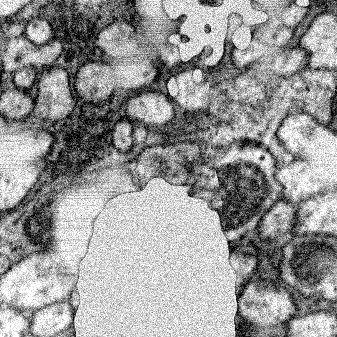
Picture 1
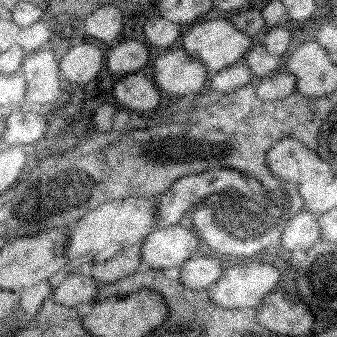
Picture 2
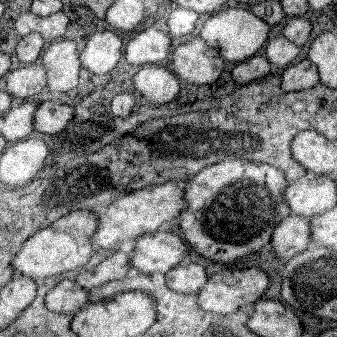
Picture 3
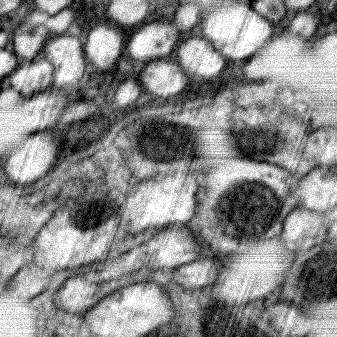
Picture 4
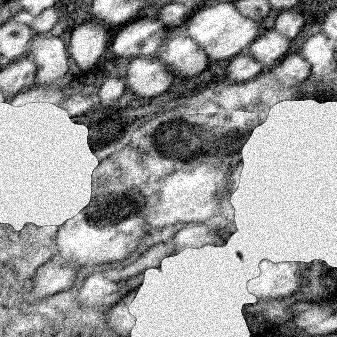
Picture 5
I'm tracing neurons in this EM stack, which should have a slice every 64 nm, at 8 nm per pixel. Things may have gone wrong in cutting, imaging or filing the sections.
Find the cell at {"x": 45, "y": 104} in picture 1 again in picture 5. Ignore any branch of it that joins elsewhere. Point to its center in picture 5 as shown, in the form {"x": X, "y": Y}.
{"x": 50, "y": 54}

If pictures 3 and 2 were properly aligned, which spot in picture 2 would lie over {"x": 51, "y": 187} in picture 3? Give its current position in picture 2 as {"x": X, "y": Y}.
{"x": 34, "y": 195}

